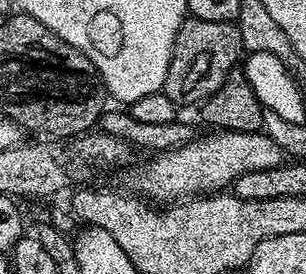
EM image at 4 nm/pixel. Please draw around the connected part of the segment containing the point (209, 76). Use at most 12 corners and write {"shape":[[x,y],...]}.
{"shape":[[187,17],[162,93],[203,103],[245,53],[235,22]]}

